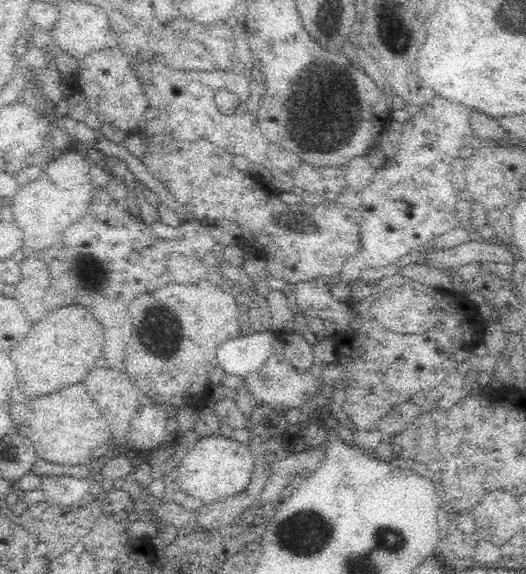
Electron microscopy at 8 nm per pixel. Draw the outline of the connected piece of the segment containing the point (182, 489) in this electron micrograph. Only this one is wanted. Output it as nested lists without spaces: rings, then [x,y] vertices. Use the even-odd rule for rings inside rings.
[[[209,433],[200,437],[196,444],[188,449],[182,465],[173,471],[171,479],[173,490],[182,498],[194,497],[204,504],[224,501],[238,495],[251,484],[255,470],[253,461],[248,446],[232,438]]]

